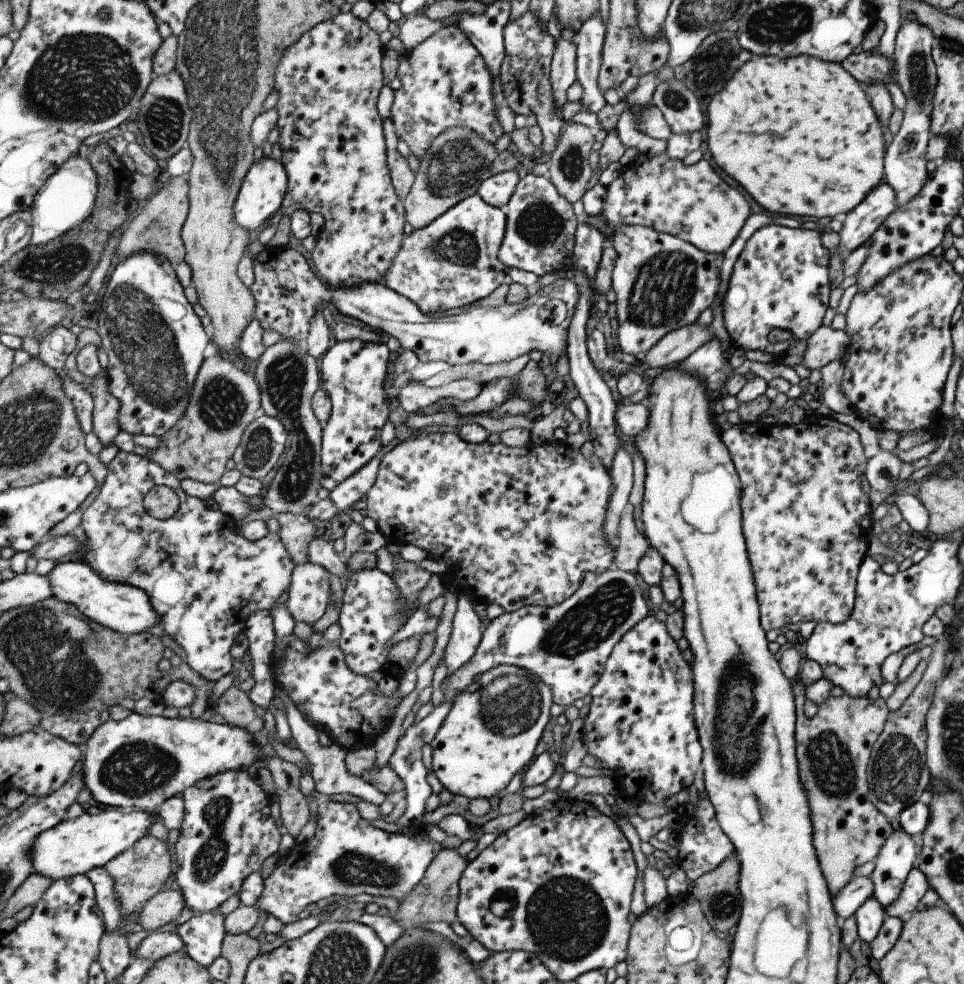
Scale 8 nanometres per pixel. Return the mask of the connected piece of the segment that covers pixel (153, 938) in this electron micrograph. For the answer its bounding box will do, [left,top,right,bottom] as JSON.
[133,932,186,962]

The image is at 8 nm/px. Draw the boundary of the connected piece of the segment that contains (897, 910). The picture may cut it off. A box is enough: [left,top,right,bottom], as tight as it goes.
[884,866,929,918]

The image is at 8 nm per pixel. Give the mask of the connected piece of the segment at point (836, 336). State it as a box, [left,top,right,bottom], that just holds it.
[800,325,851,370]

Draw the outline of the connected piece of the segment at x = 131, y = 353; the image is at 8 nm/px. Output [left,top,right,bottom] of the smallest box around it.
[94,251,209,437]

